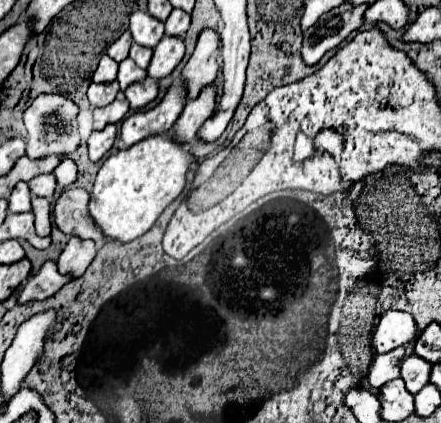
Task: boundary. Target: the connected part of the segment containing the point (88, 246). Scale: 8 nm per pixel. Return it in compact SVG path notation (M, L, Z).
M71 236L65 250L57 258L59 272L63 272L63 274L69 272L73 278L77 278L87 270L87 266L95 258L95 254L97 254L97 246L93 240L81 240L81 238Z

